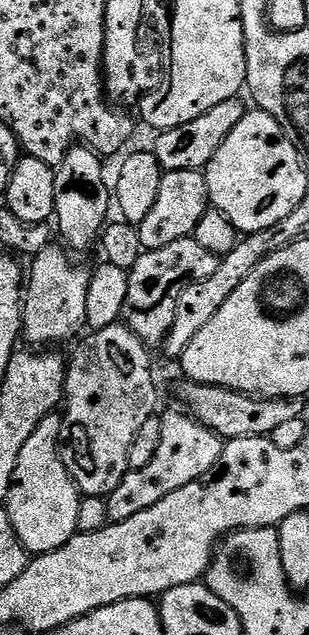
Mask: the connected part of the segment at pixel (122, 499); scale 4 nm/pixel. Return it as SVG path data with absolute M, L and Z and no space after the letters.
M191 413L163 414L160 426L162 439L158 443L158 451L154 451L154 459L150 459L146 467L129 469L122 483L118 483L118 487L114 487L107 497L109 522L125 521L138 515L138 511L154 507L154 503L162 503L166 495L178 491L178 487L186 487L186 483L194 483L194 479L206 475L206 471L218 463L225 442L217 433L194 420Z

